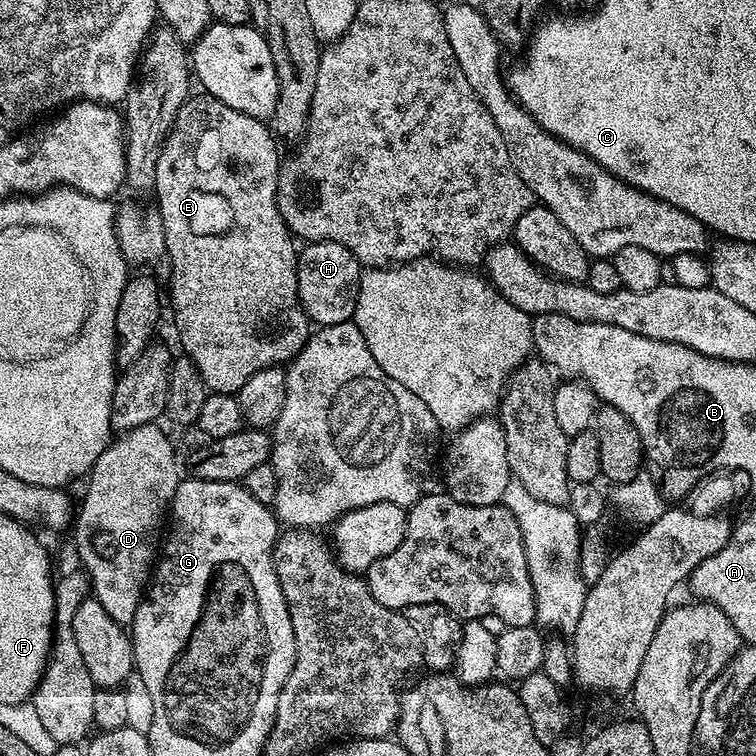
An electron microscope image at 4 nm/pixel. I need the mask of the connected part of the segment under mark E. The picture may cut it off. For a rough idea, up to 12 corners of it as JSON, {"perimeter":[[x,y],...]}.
{"perimeter":[[207,94],[156,163],[209,393],[310,335],[267,123]]}

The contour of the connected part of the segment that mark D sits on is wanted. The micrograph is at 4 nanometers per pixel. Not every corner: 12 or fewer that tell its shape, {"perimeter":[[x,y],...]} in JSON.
{"perimeter":[[159,423],[121,432],[74,516],[91,595],[131,625],[182,473]]}

